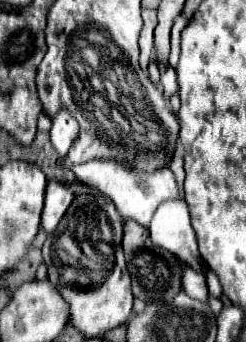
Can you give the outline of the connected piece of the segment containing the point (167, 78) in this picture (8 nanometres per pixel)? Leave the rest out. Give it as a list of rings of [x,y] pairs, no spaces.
[[[173,68],[165,70],[165,74],[161,74],[161,84],[163,84],[165,100],[169,100],[169,98],[177,92],[177,80],[175,80],[175,72],[173,72]]]

